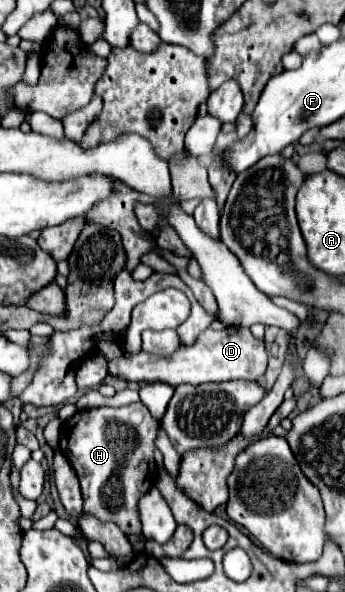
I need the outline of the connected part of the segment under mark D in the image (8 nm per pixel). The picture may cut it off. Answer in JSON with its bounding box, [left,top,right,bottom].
[108,327,268,387]

